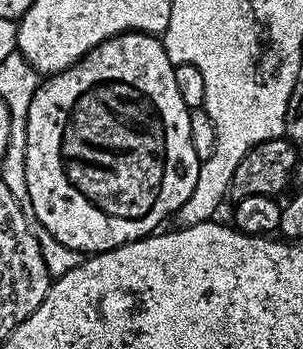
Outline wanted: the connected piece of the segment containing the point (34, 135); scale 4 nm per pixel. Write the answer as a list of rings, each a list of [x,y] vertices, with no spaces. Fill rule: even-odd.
[[[121,32],[118,36],[110,36],[91,52],[86,52],[81,59],[64,72],[48,75],[33,94],[33,102],[29,102],[27,115],[27,145],[25,146],[25,182],[27,183],[26,199],[31,200],[30,211],[40,220],[42,231],[53,234],[57,242],[69,246],[74,252],[94,254],[108,252],[128,244],[131,240],[141,240],[152,235],[160,227],[163,219],[174,217],[175,211],[186,202],[189,194],[193,194],[193,186],[197,186],[200,160],[197,150],[193,150],[193,138],[189,138],[189,122],[192,109],[181,102],[181,94],[177,91],[175,65],[163,49],[162,39],[149,32]]]

